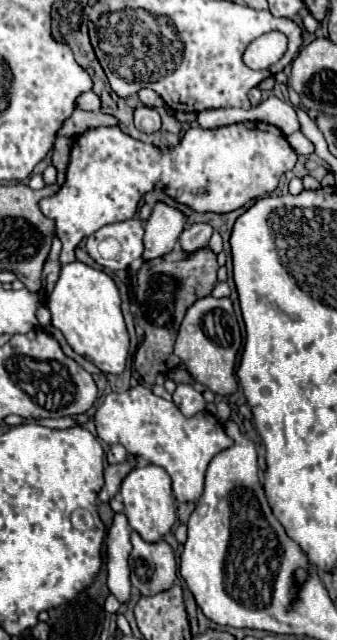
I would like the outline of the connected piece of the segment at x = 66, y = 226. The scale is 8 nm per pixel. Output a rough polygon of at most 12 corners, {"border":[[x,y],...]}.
{"border":[[260,121],[190,127],[160,151],[120,127],[74,139],[40,209],[60,261],[132,219],[158,181],[228,213],[272,193],[298,155]]}

